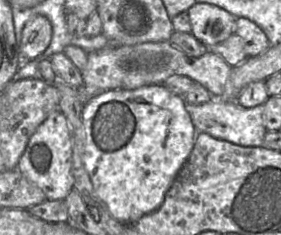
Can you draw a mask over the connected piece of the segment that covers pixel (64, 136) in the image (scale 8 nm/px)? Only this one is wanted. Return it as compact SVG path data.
M61 110L52 112L30 137L17 168L45 193L47 200L64 200L74 188L71 136L67 118Z

